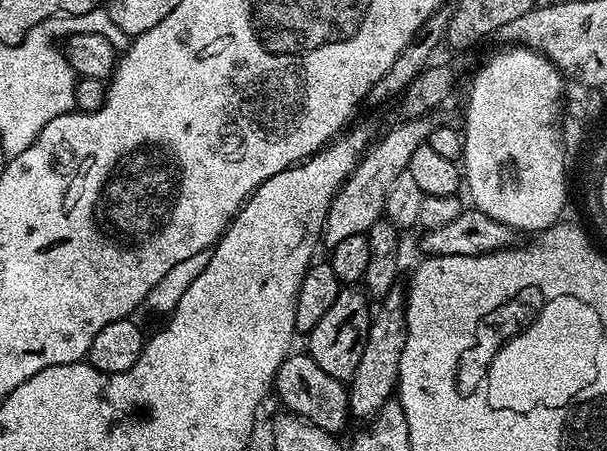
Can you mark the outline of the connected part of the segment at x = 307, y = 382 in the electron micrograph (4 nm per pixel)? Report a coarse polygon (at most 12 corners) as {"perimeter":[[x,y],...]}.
{"perimeter":[[309,353],[287,354],[272,384],[285,410],[331,433],[350,393]]}

